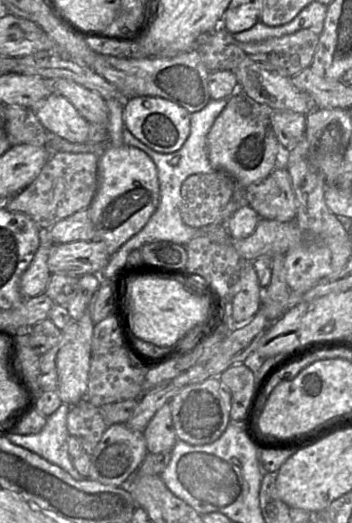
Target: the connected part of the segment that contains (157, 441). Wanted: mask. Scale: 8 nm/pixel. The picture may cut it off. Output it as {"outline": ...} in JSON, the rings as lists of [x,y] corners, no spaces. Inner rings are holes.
{"outline":[[[165,403],[144,430],[148,453],[171,451],[177,442],[170,404]]]}

